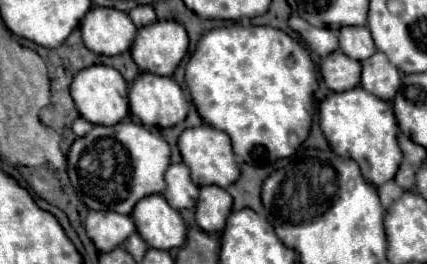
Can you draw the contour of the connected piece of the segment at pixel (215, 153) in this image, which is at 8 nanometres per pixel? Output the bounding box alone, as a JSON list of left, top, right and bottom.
[179,124,239,188]

